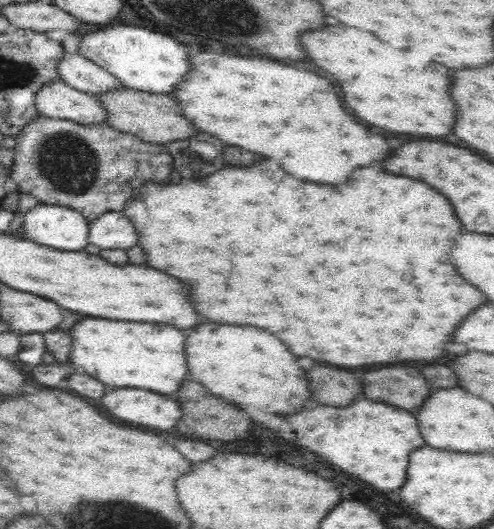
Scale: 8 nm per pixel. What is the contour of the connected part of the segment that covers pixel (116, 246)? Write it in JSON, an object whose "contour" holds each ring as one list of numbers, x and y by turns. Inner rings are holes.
{"contour":[[107,211,87,223,87,243,101,250,127,250,136,243,136,232,119,211]]}

